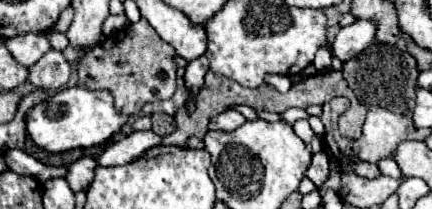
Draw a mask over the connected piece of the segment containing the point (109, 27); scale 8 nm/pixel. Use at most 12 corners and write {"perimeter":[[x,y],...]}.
{"perimeter":[[109,16],[103,34],[109,36],[129,24],[127,16]]}

